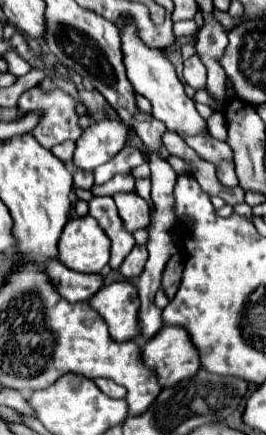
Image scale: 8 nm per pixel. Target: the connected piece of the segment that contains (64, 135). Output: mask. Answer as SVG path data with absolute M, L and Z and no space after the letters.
M41 88L29 90L17 104L19 112L27 116L29 112L41 112L39 124L29 132L43 148L51 148L65 140L77 140L81 128L77 126L75 100L60 89L43 92Z

